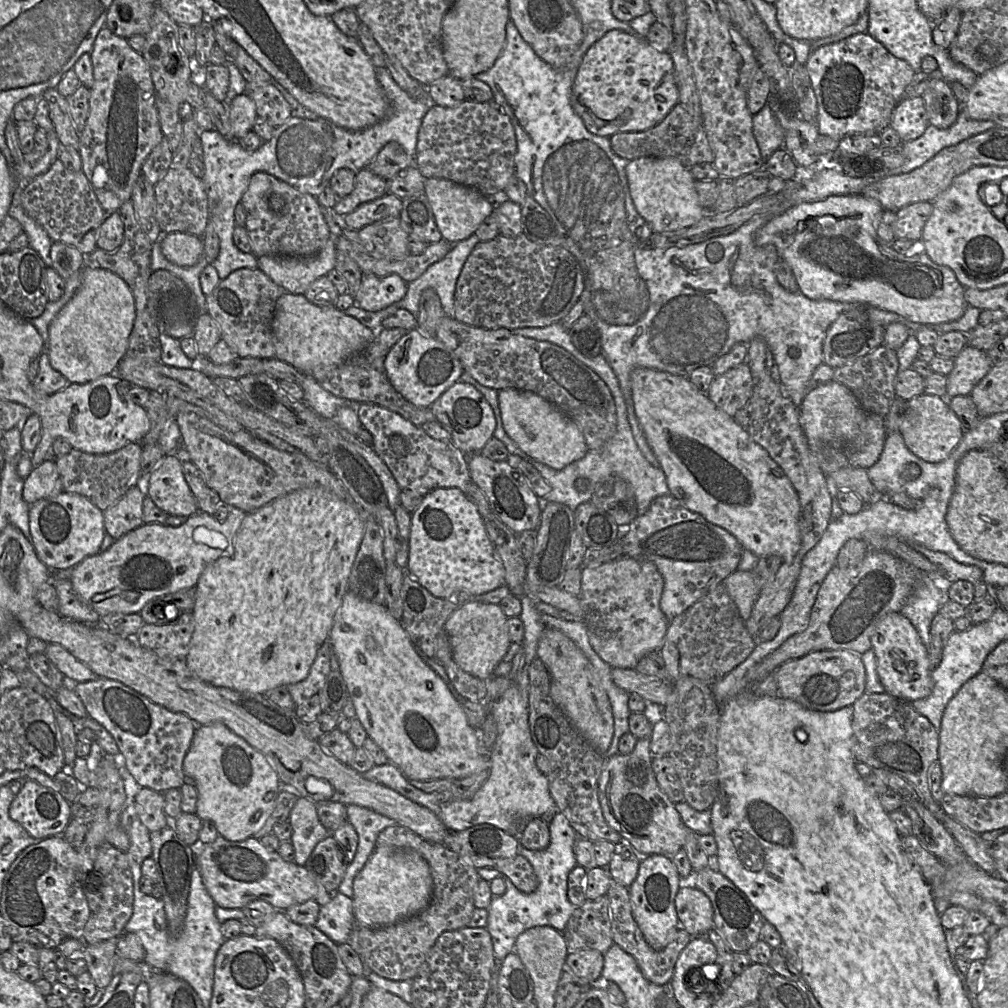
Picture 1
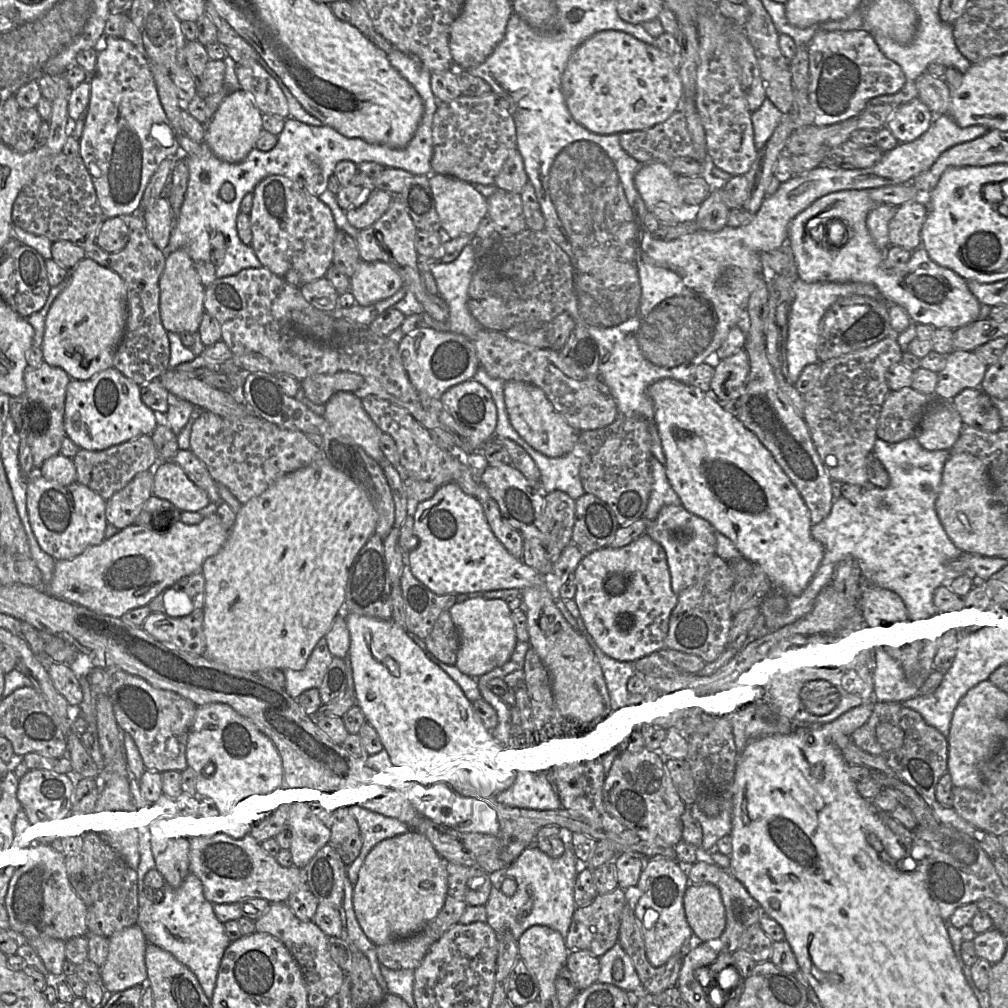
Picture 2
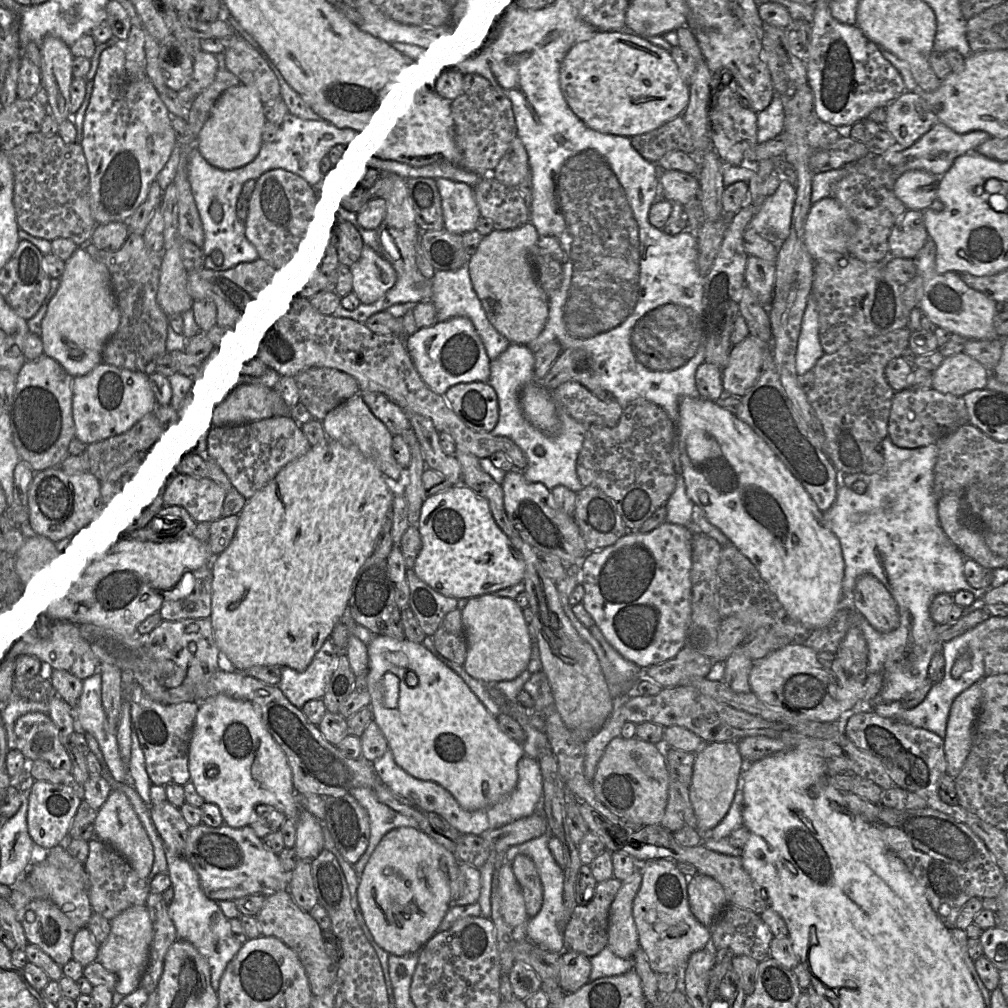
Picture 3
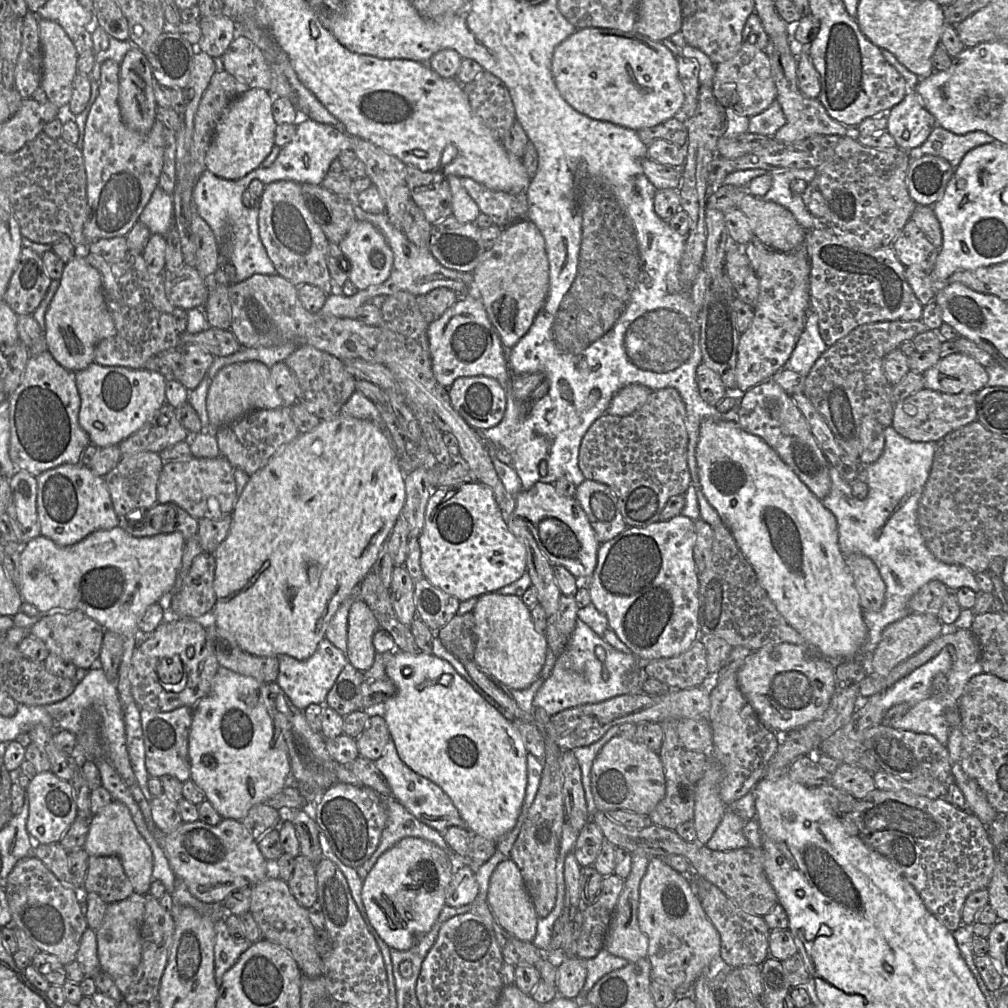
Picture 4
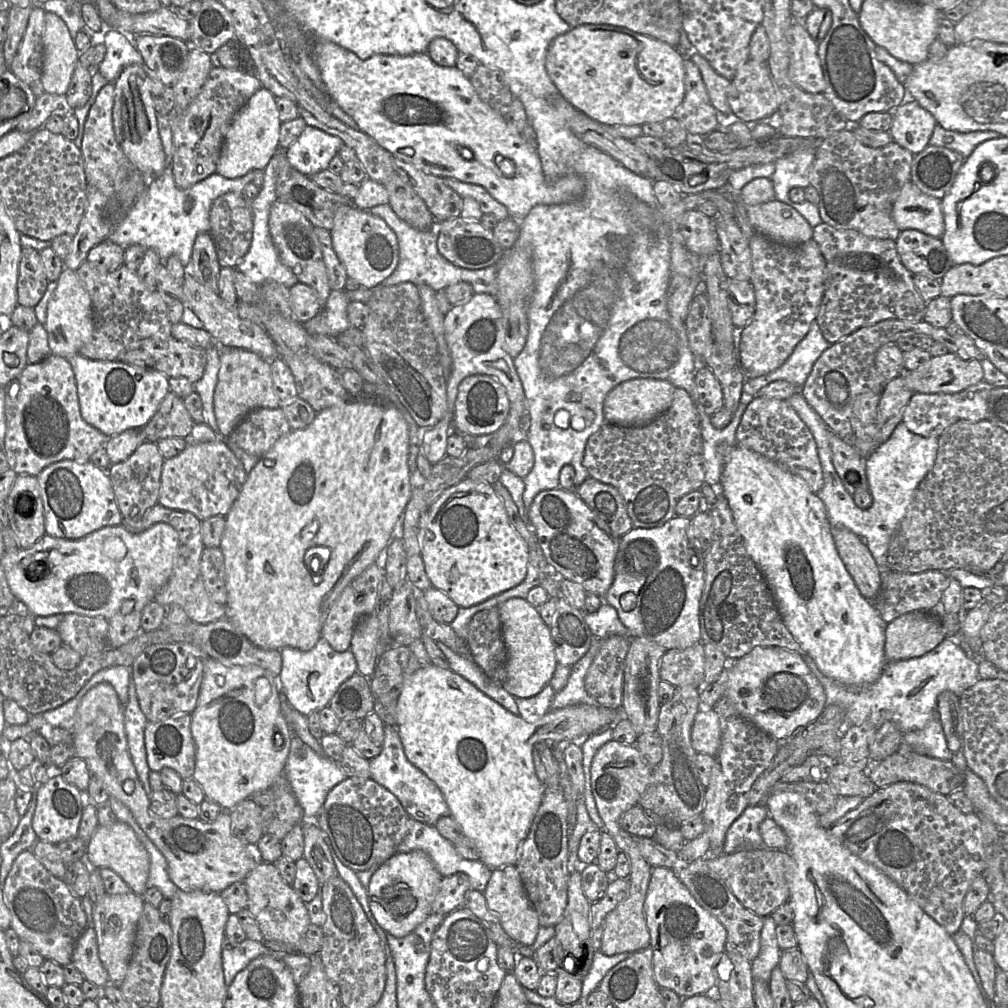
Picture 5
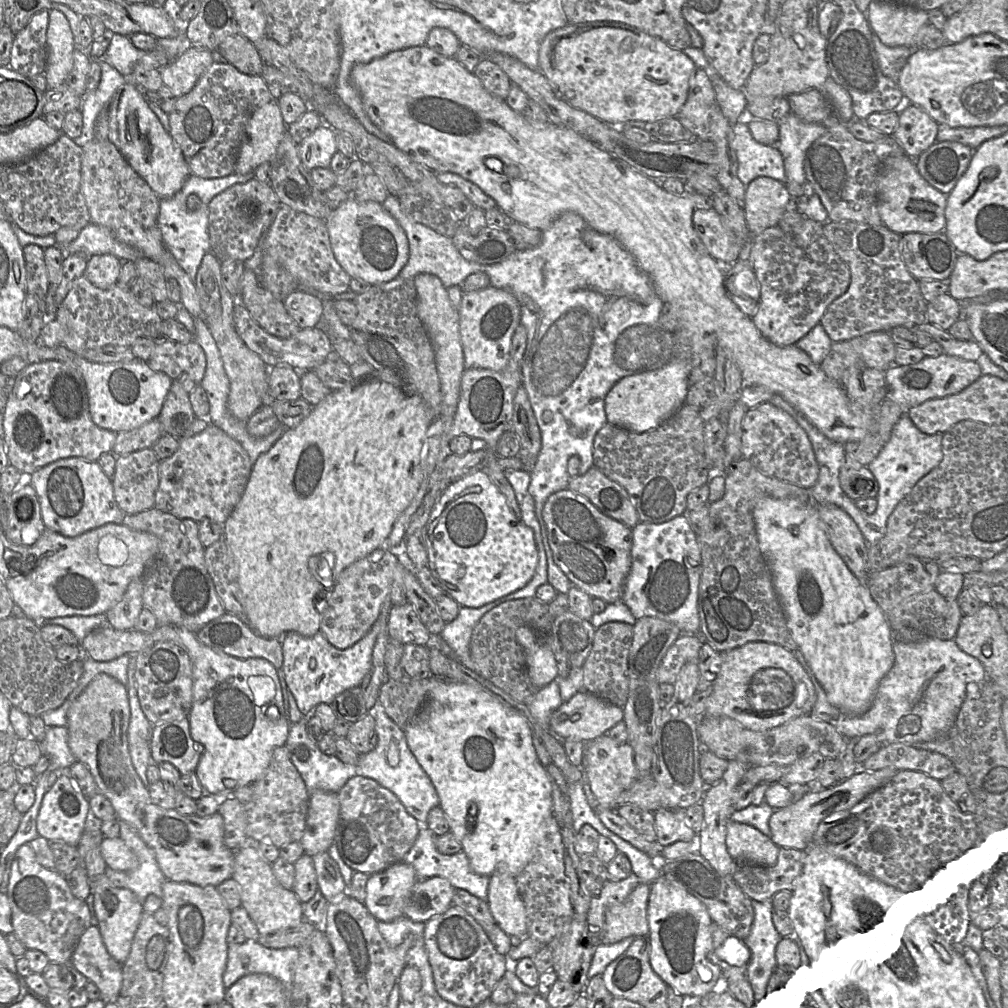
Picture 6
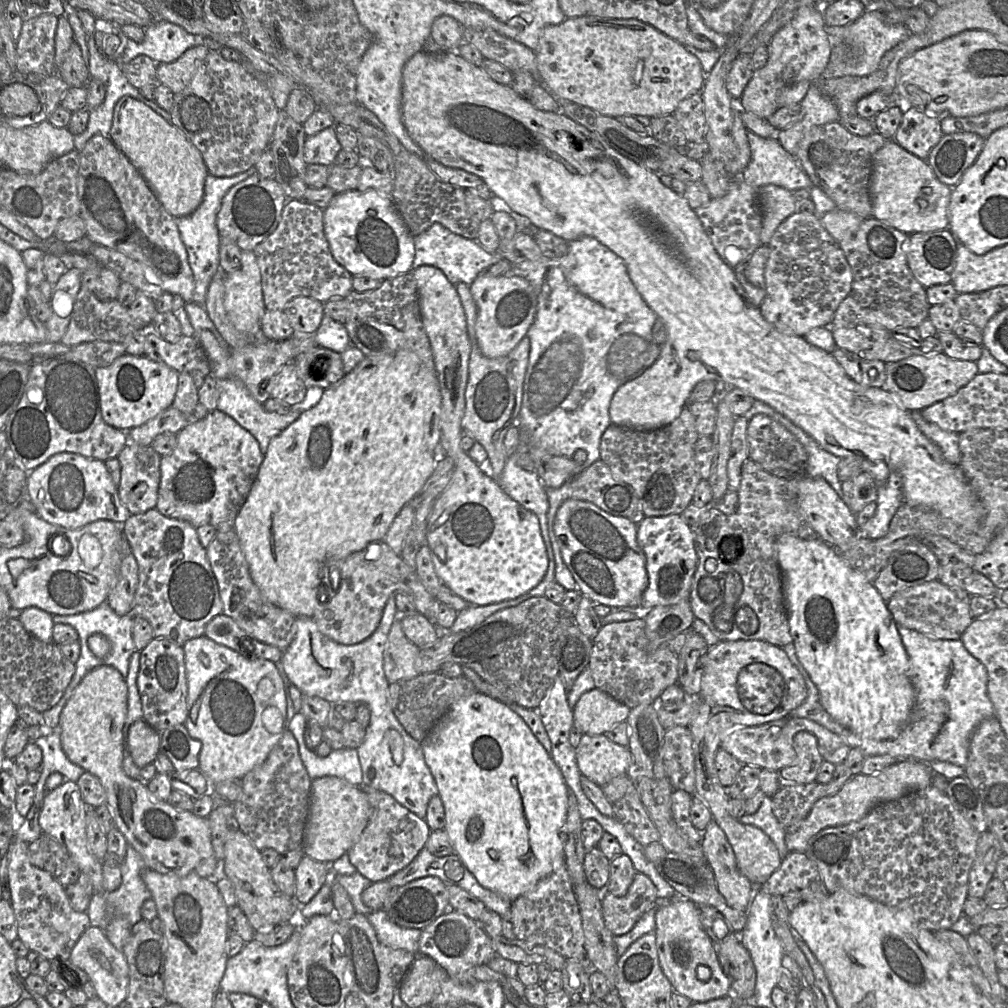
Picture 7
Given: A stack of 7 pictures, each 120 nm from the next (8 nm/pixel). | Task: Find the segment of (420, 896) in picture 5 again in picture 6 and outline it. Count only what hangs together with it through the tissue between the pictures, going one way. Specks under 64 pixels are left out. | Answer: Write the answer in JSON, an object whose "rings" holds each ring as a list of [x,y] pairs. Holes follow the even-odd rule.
{"rings":[[[405,861],[395,863],[370,876],[365,907],[378,921],[391,922],[400,918],[411,889],[418,881],[413,866]]]}

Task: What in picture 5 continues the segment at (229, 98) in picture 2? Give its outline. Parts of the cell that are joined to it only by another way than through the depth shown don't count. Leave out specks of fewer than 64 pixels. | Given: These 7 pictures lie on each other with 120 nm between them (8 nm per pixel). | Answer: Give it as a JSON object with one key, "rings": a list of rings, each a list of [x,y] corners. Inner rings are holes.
{"rings":[[[261,87],[232,120],[224,138],[216,173],[228,179],[236,179],[250,171],[264,170],[279,150],[280,126],[276,97]]]}

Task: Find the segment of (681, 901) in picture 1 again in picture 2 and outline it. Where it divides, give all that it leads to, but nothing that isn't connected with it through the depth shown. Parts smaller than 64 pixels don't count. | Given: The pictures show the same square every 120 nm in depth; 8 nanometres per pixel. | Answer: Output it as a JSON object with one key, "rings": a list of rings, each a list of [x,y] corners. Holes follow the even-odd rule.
{"rings":[[[710,883],[689,884],[683,906],[696,938],[707,943],[714,943],[720,938],[726,925],[726,912],[717,886]]]}

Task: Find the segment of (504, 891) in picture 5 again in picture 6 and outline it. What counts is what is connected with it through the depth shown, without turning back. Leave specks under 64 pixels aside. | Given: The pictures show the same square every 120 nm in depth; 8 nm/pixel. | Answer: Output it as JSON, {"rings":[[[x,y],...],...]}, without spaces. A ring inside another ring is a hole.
{"rings":[[[505,872],[492,874],[487,902],[496,924],[508,936],[528,936],[525,905],[517,888],[516,877]]]}

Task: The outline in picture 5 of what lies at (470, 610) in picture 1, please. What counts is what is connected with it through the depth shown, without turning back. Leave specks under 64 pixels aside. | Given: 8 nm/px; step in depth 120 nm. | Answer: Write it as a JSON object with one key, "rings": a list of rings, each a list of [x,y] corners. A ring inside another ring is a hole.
{"rings":[[[510,598],[498,605],[498,609],[507,650],[502,685],[516,698],[532,697],[549,684],[558,664],[550,628],[541,618],[538,608],[526,599]]]}

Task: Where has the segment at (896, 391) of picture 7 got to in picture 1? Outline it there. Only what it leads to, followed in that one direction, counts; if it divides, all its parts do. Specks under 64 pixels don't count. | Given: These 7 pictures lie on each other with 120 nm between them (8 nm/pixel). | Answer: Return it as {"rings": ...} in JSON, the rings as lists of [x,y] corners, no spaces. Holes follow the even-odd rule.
{"rings":[[[968,345],[953,360],[954,367],[947,375],[946,399],[970,395],[993,366],[985,351]]]}

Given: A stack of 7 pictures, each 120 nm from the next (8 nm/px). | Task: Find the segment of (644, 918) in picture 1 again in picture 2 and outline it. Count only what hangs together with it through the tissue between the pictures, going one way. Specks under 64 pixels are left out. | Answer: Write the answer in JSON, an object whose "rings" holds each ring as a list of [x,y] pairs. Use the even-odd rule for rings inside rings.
{"rings":[[[649,859],[644,860],[635,890],[627,891],[635,900],[634,915],[643,937],[646,957],[654,967],[664,965],[673,955],[684,951],[693,936],[683,906],[689,884],[685,867],[675,859]]]}

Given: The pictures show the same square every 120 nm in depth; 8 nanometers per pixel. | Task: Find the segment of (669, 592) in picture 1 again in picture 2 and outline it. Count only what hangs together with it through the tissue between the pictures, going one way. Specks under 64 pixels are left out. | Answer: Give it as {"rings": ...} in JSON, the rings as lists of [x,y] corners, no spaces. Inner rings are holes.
{"rings":[[[682,505],[662,507],[656,519],[649,522],[645,534],[665,550],[671,587],[677,596],[702,577],[708,562],[717,555],[716,533],[715,528],[706,520],[690,513]]]}

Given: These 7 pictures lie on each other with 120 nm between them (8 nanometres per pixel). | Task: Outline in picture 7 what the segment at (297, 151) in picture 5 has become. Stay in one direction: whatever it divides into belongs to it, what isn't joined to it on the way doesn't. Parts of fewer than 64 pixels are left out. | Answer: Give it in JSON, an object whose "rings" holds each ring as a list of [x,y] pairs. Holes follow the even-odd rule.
{"rings":[[[328,127],[314,136],[306,136],[304,143],[304,162],[307,165],[320,164],[324,166],[332,166],[341,151],[335,127]]]}

